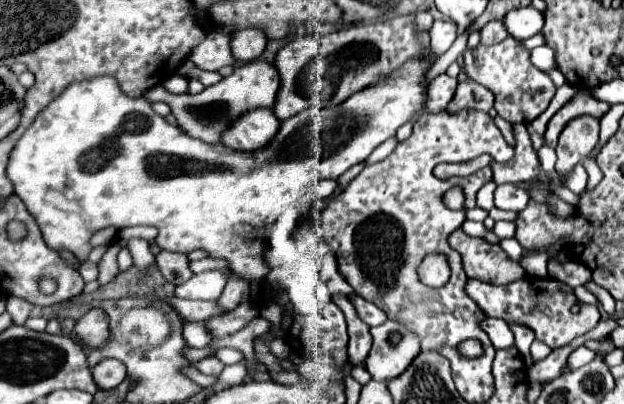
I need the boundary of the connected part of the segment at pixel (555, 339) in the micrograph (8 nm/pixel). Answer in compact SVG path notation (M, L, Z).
M527 275L505 287L487 285L477 279L467 279L465 293L473 301L477 301L479 309L487 317L501 318L509 325L529 327L535 333L535 339L549 345L551 349L557 349L557 347L569 343L571 339L587 333L589 329L593 329L599 323L599 317L601 317L597 305L579 303L577 295L573 293L573 289L569 285L565 285L563 281L557 281L557 279L549 279L549 277L541 279L541 277Z

